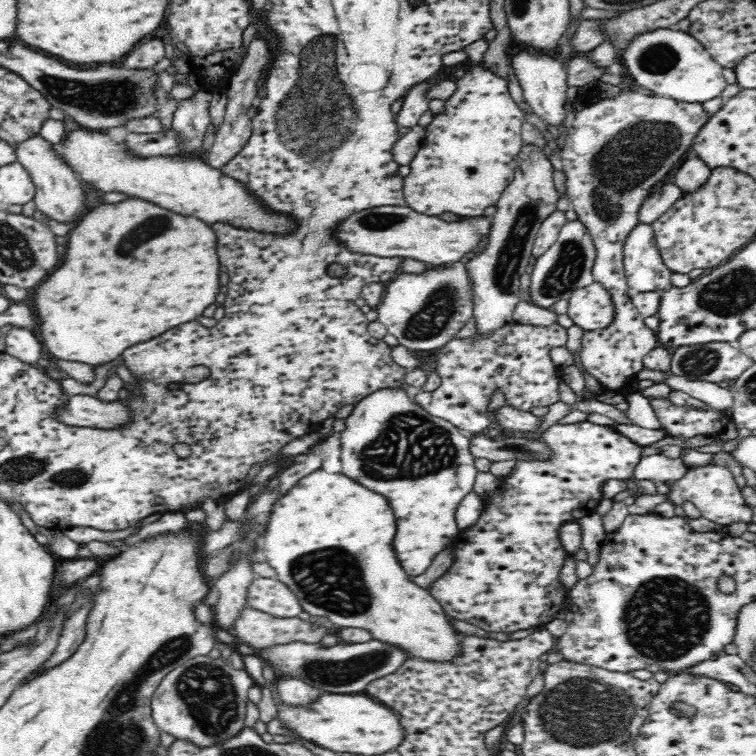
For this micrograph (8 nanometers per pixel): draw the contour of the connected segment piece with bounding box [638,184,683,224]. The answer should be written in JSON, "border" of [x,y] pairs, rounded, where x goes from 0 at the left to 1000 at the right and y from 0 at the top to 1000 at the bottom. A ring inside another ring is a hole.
{"border":[[[874,243],[869,247],[852,265],[844,286],[844,294],[862,296],[865,291],[878,283],[884,275],[888,275],[903,259],[903,251],[894,243]]]}

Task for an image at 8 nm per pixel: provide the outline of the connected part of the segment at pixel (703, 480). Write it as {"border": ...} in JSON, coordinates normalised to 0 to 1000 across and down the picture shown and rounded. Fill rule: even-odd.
{"border":[[[943,614],[910,619],[910,627],[902,635],[892,638],[886,659],[886,664],[892,668],[901,668],[903,661],[913,661],[926,673],[927,683],[954,693],[958,700],[968,690],[988,690],[988,693],[993,690],[995,672],[987,667],[974,642],[974,634],[962,616]]]}

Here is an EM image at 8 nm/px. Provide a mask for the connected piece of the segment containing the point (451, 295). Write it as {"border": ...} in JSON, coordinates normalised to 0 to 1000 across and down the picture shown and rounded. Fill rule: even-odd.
{"border":[[[603,345],[601,353],[570,356],[561,362],[532,361],[511,374],[505,401],[495,407],[500,411],[500,426],[528,450],[528,455],[545,463],[578,464],[590,458],[597,444],[626,421],[624,376],[618,366],[615,352]]]}

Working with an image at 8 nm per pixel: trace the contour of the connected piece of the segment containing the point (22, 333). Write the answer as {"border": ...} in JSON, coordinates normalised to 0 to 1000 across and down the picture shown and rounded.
{"border":[[[20,433],[7,442],[3,456],[13,471],[24,474],[37,484],[56,487],[50,479],[58,468],[58,454],[42,438]]]}

